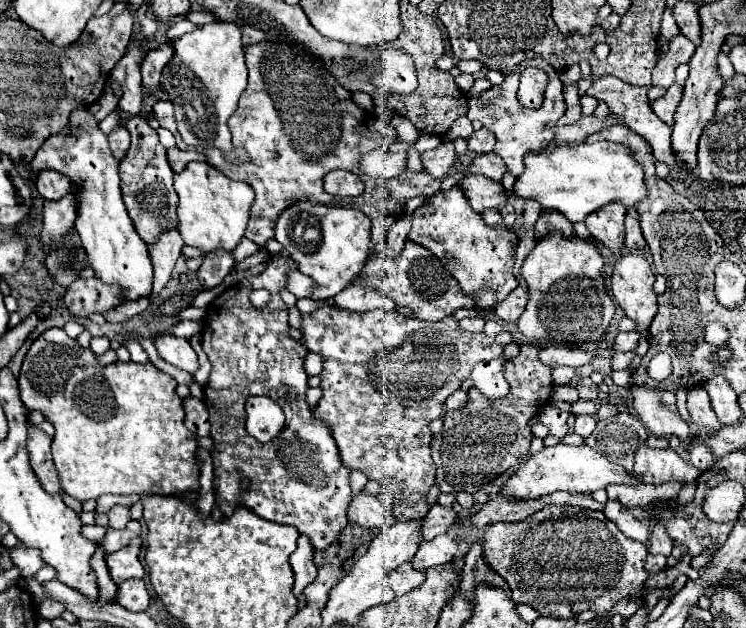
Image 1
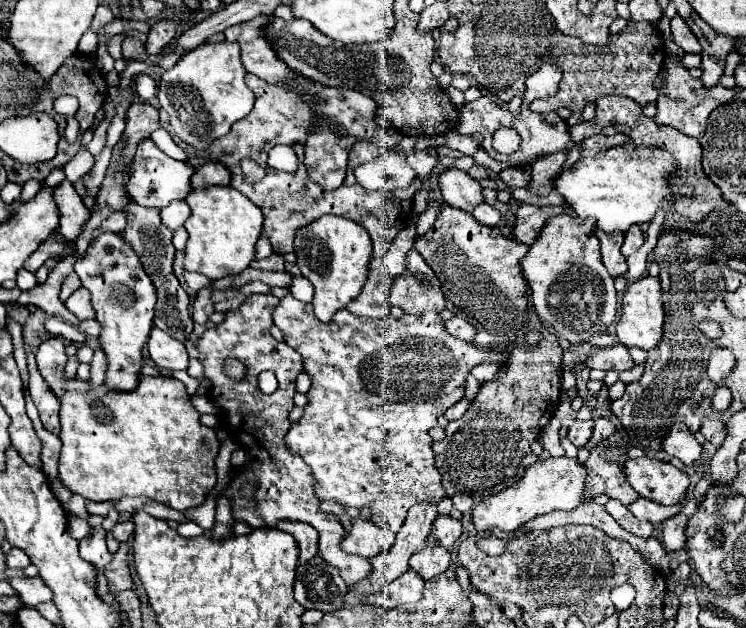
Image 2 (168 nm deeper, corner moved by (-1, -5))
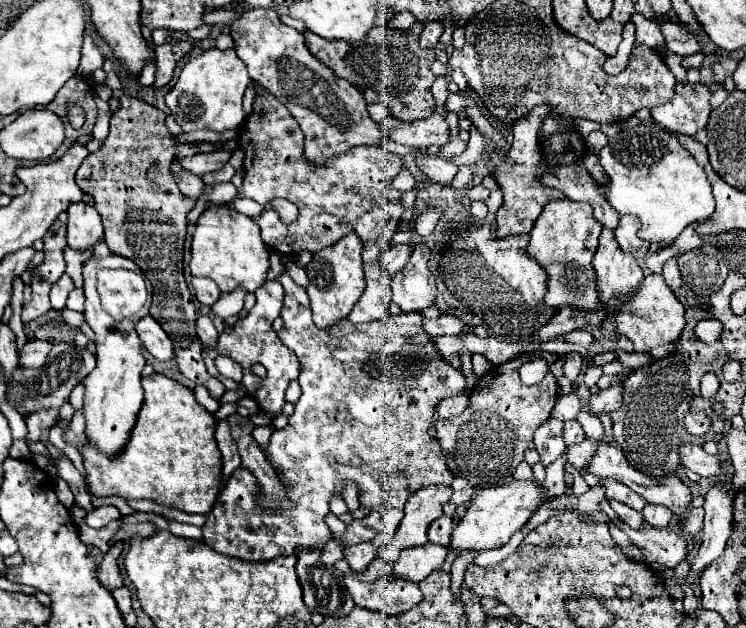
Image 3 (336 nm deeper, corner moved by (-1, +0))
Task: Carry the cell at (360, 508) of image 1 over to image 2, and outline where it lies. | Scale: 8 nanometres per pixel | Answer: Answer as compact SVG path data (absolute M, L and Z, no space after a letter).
M356 517L348 537L340 543L340 547L346 553L360 555L364 559L372 559L374 555L378 555L378 553L386 551L388 547L392 547L394 537L396 535L392 531L386 531L380 525L374 525L374 521Z

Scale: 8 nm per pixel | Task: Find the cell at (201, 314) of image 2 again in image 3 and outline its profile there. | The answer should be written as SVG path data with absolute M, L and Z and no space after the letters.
M202 314L196 320L196 334L204 346L214 346L218 342L218 330L210 318L210 314Z

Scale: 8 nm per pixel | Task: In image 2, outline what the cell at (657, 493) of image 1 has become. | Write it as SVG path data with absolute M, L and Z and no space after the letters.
M642 497L638 501L634 501L634 505L628 505L628 509L632 511L634 517L650 521L650 523L662 523L662 521L674 517L680 511L680 507L682 507L682 503L664 507L664 505L656 505L654 501L646 501Z

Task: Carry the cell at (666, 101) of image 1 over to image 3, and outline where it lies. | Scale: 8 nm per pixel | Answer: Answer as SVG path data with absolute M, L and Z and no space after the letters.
M698 82L698 84L676 84L676 98L662 106L652 108L652 120L660 126L694 136L698 130L706 128L708 114L710 114L710 98L712 90Z

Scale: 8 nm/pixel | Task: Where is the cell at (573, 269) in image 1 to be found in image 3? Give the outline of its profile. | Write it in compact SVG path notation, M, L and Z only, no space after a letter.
M552 200L544 206L542 214L538 216L528 244L528 256L534 258L548 274L546 280L546 296L542 302L550 308L584 308L586 312L596 312L600 304L598 286L596 286L596 272L592 268L592 258L596 254L598 236L602 232L602 224L594 218L592 206L586 202L572 202Z

